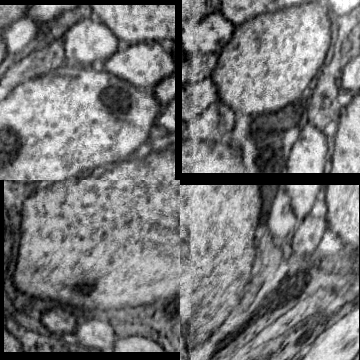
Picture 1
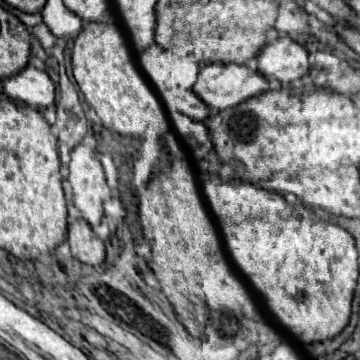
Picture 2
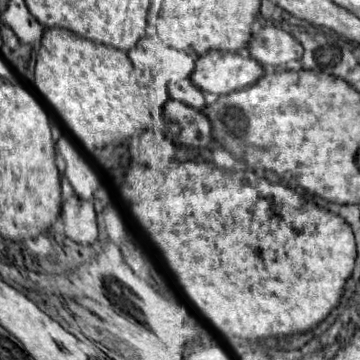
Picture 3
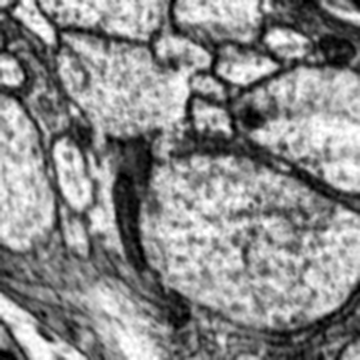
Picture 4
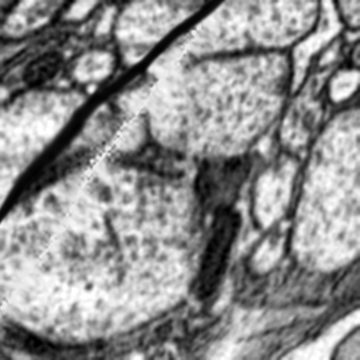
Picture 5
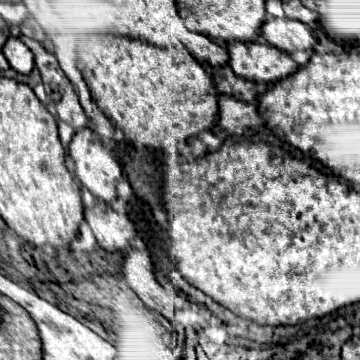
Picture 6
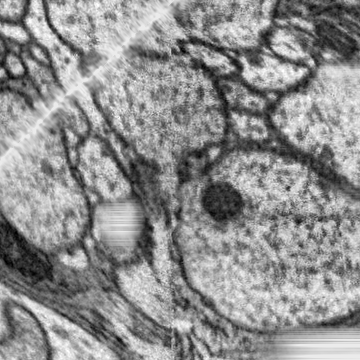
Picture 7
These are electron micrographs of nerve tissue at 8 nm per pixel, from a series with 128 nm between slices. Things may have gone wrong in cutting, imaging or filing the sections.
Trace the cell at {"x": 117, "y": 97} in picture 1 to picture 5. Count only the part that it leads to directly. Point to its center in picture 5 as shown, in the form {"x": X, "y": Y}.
{"x": 21, "y": 162}

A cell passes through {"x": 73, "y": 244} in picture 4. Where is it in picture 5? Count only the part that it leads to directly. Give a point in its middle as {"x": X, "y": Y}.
{"x": 263, "y": 257}

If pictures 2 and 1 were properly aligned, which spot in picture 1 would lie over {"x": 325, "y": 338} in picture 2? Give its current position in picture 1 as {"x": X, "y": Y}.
{"x": 34, "y": 301}

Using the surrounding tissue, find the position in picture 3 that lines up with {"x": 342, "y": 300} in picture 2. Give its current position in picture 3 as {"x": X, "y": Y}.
{"x": 330, "y": 284}

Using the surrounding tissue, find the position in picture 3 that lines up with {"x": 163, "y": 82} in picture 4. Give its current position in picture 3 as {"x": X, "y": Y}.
{"x": 152, "y": 91}

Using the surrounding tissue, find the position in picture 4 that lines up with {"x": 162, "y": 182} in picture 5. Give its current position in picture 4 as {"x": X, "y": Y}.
{"x": 192, "y": 169}

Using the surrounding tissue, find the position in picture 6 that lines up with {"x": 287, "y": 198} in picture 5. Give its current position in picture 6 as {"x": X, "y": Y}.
{"x": 74, "y": 171}

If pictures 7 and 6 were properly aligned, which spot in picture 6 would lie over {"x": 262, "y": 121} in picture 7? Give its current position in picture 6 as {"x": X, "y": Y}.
{"x": 263, "y": 113}

